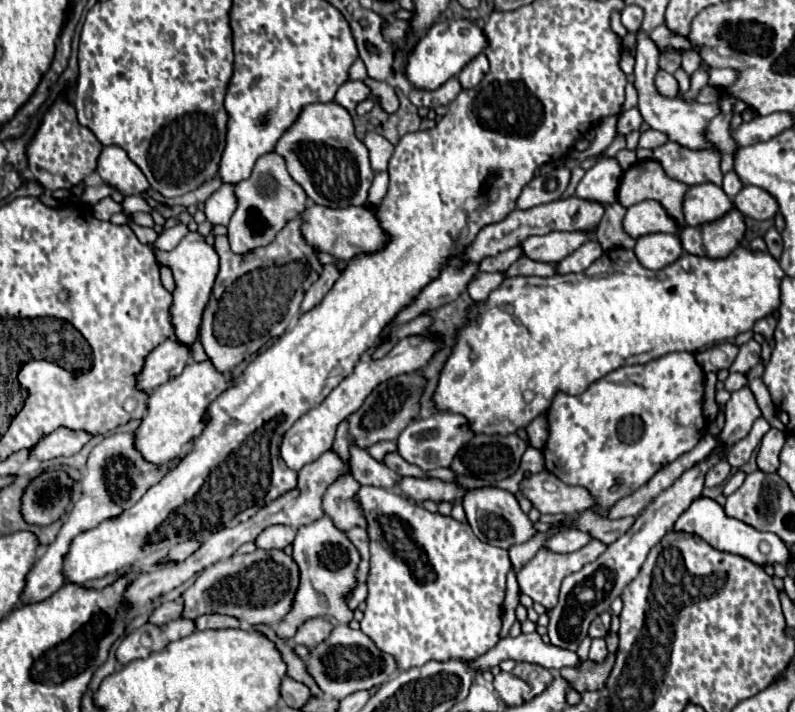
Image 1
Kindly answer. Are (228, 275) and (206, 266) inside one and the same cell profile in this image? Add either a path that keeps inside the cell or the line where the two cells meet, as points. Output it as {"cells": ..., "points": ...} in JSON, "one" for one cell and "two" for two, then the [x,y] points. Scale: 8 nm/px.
{"cells":"two","points":[[199,338],[202,315],[212,294],[212,287],[219,271],[219,257],[214,249],[214,245]]}

